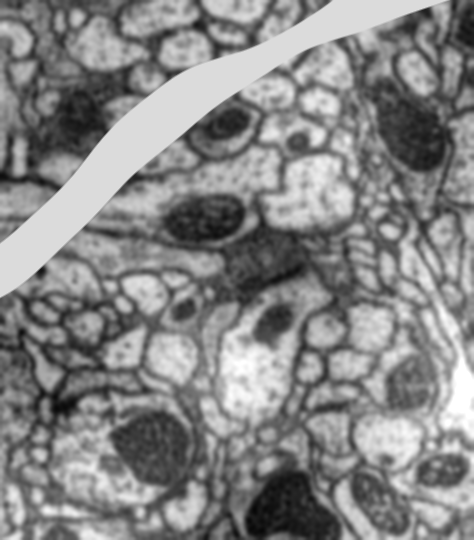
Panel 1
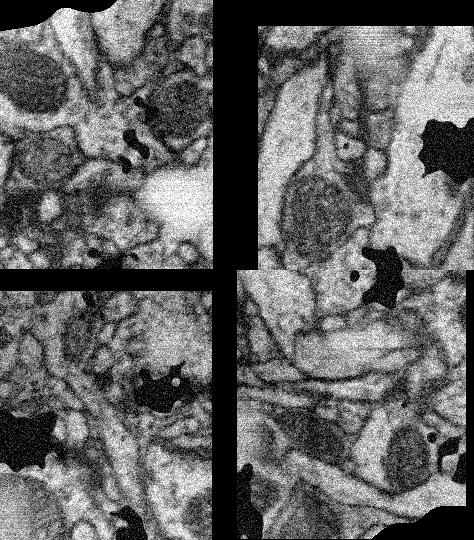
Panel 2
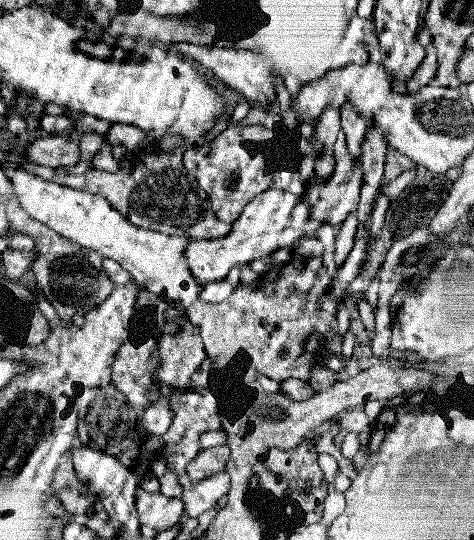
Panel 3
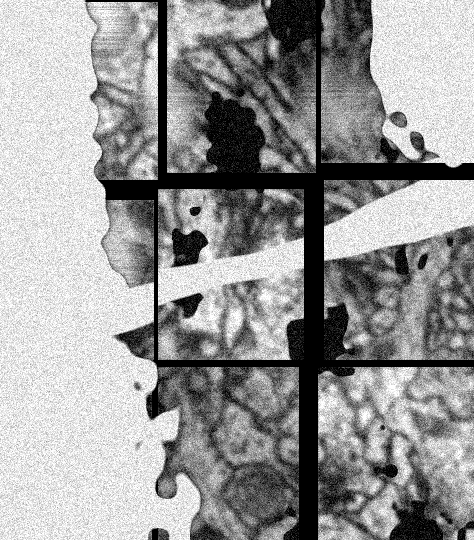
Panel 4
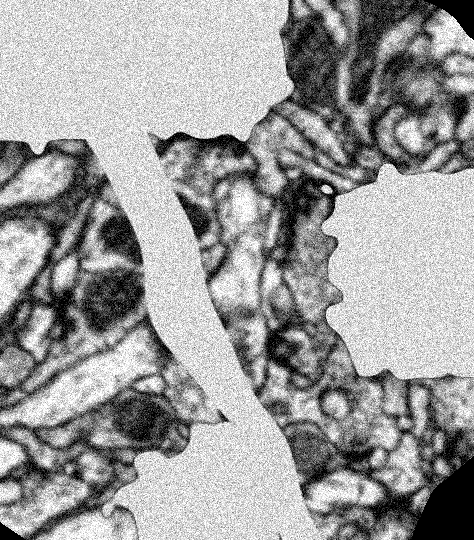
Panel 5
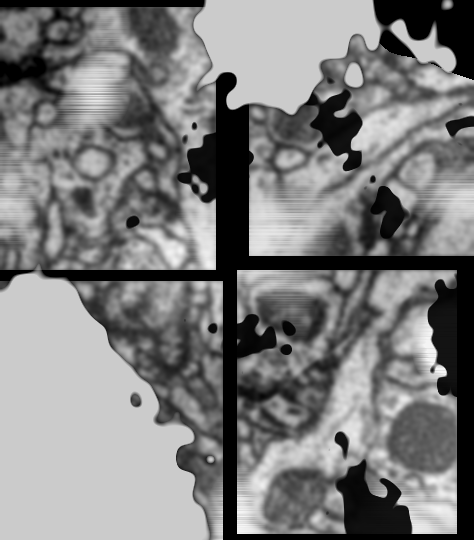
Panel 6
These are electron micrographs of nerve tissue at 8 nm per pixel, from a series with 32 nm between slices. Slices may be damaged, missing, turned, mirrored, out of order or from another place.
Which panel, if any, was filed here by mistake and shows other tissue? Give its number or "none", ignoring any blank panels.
1

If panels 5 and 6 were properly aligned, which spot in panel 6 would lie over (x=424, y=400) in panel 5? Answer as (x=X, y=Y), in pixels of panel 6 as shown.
(x=6, y=177)

